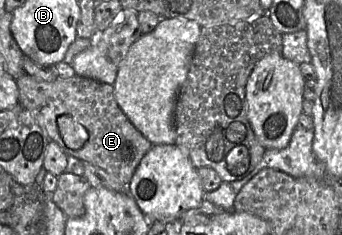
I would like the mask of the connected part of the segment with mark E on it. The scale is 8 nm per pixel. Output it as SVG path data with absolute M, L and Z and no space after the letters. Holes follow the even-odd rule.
M23 74L16 79L19 104L30 111L37 124L68 155L87 161L115 176L128 187L135 170L153 144L139 132L119 107L114 85L75 75L72 78L57 78L52 82ZM70 115L88 131L88 141L79 149L69 148L59 133L57 118Z

